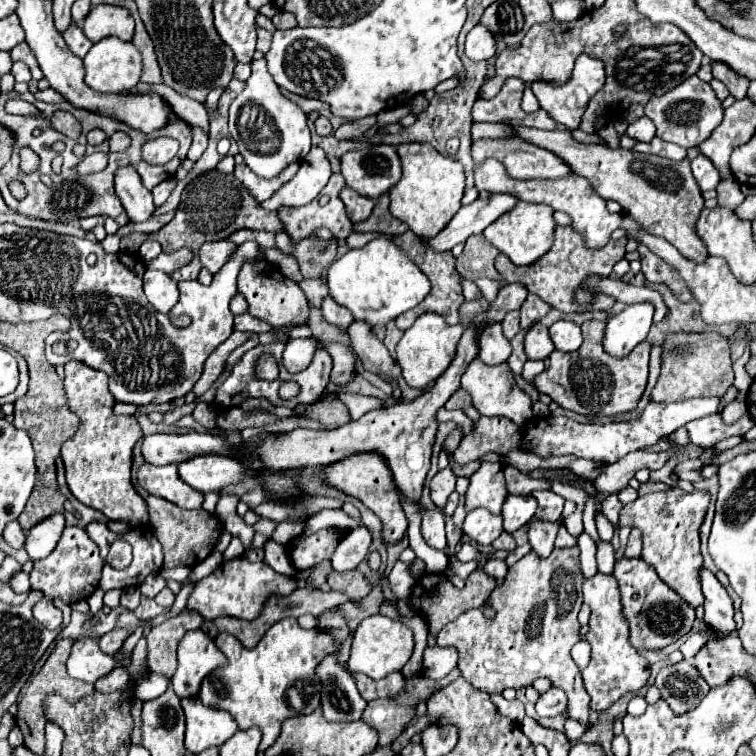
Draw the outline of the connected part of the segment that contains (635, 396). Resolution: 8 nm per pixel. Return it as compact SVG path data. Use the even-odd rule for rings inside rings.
M588 319L582 323L582 335L584 343L580 349L572 353L554 351L552 363L548 369L544 369L536 379L534 385L540 393L546 393L556 401L562 409L586 415L586 417L612 417L620 413L634 411L644 395L646 381L648 381L648 359L652 345L648 341L642 341L636 345L630 355L618 359L604 351L602 339L604 339L604 321Z

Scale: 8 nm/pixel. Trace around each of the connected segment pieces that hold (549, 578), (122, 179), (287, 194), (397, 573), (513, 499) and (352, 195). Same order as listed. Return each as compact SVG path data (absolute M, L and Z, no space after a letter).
M554 547L548 559L530 551L508 569L506 579L492 591L490 603L496 609L492 621L484 617L482 609L470 609L442 627L442 637L436 637L438 647L458 649L458 669L474 689L502 693L506 687L520 689L538 678L550 679L568 695L568 717L588 723L590 695L570 657L570 649L580 641L578 611L584 575L578 555L578 547Z
M124 167L116 173L116 193L130 217L130 221L146 221L154 213L150 191L140 183L140 177L132 167Z
M312 147L310 153L302 159L294 179L282 185L270 199L262 201L260 207L274 211L278 205L288 205L288 207L306 205L318 197L318 193L328 183L330 175L332 169L326 151L322 151L322 147Z
M396 561L396 565L392 567L390 575L388 575L388 583L392 593L396 595L396 599L406 599L406 595L410 593L410 587L414 587L414 577L408 571L408 563Z
M508 495L506 503L502 507L504 531L508 531L508 533L518 531L522 525L526 525L534 517L536 509L538 509L538 501L532 495L528 495L528 497Z
M348 187L342 189L340 199L344 201L346 213L348 213L348 217L350 217L352 223L360 223L360 221L368 219L368 215L370 215L372 209L374 209L374 201L372 201L372 199L362 197L362 195L358 195L356 191L352 191L352 189L348 189Z

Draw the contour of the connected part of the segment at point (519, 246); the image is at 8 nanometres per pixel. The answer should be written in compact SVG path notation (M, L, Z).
M518 201L518 207L510 209L506 215L502 215L502 219L496 219L490 227L486 227L484 237L500 253L508 255L512 259L512 263L516 263L516 265L530 265L536 259L540 259L552 245L554 227L556 227L556 221L554 221L552 213L554 213L552 207Z

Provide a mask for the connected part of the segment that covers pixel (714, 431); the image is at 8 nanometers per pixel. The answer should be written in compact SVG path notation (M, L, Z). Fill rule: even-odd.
M748 411L732 425L726 425L722 421L720 413L714 413L710 417L702 417L702 419L694 419L690 423L686 423L690 441L698 447L710 447L716 445L718 441L732 437L732 435L744 435L750 427L754 425L754 421L750 419Z

